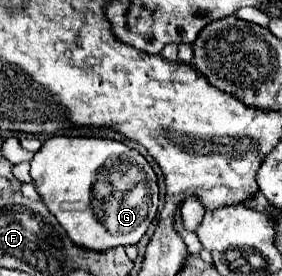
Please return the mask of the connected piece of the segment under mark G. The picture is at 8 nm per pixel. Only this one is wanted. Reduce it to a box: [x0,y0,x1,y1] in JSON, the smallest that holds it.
[30,137,158,251]

